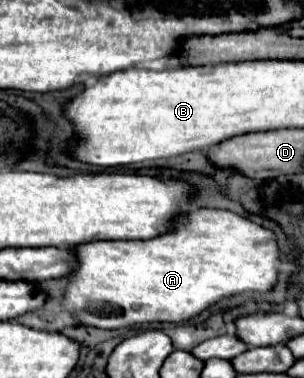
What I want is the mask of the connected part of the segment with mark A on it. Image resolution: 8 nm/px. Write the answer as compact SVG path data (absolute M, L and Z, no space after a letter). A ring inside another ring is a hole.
M217 208L189 210L189 212L185 212L179 218L183 218L183 220L177 226L177 230L171 232L171 234L163 234L159 238L151 238L151 240L127 240L127 242L119 242L119 240L117 242L107 242L105 240L105 242L91 242L91 244L79 246L77 248L79 268L69 276L71 284L69 284L67 292L65 292L65 306L67 306L67 310L73 312L73 316L79 322L83 322L87 326L95 326L95 328L127 328L127 326L147 324L147 322L173 322L173 324L179 324L179 322L187 322L191 318L199 316L201 312L205 312L213 304L221 302L221 298L231 298L231 296L245 294L245 292L271 292L277 286L277 280L279 280L279 268L277 268L277 264L279 264L279 258L281 258L281 250L279 250L279 244L275 240L275 234L271 230L267 230L267 228L263 228L263 226L251 222L249 218L239 216L239 214L231 212L231 210L217 210Z

